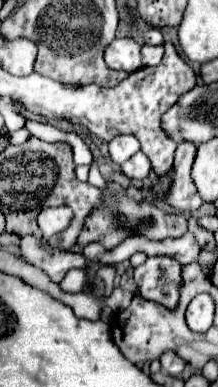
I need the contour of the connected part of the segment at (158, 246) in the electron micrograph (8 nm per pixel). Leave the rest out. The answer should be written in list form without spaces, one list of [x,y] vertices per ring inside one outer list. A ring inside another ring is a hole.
[[[187,233],[185,237],[179,237],[179,239],[161,239],[161,241],[133,235],[131,237],[131,255],[139,253],[139,251],[143,251],[147,257],[155,257],[155,255],[173,257],[181,265],[185,265],[189,261],[197,261],[201,247],[197,245],[193,233]]]

